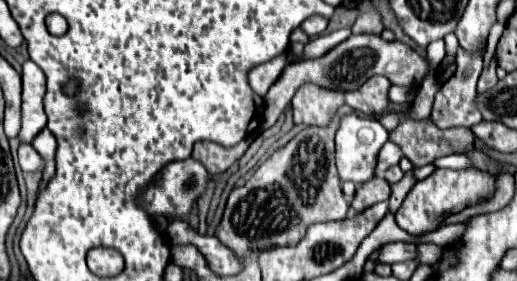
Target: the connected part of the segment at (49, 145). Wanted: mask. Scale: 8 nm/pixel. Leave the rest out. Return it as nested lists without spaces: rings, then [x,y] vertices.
[[[44,128],[34,140],[32,140],[32,146],[38,150],[38,154],[44,158],[44,176],[42,176],[42,180],[44,182],[48,182],[50,178],[54,178],[54,172],[56,172],[56,160],[54,160],[54,156],[56,156],[56,138],[54,138],[54,134],[48,130],[48,128]]]

